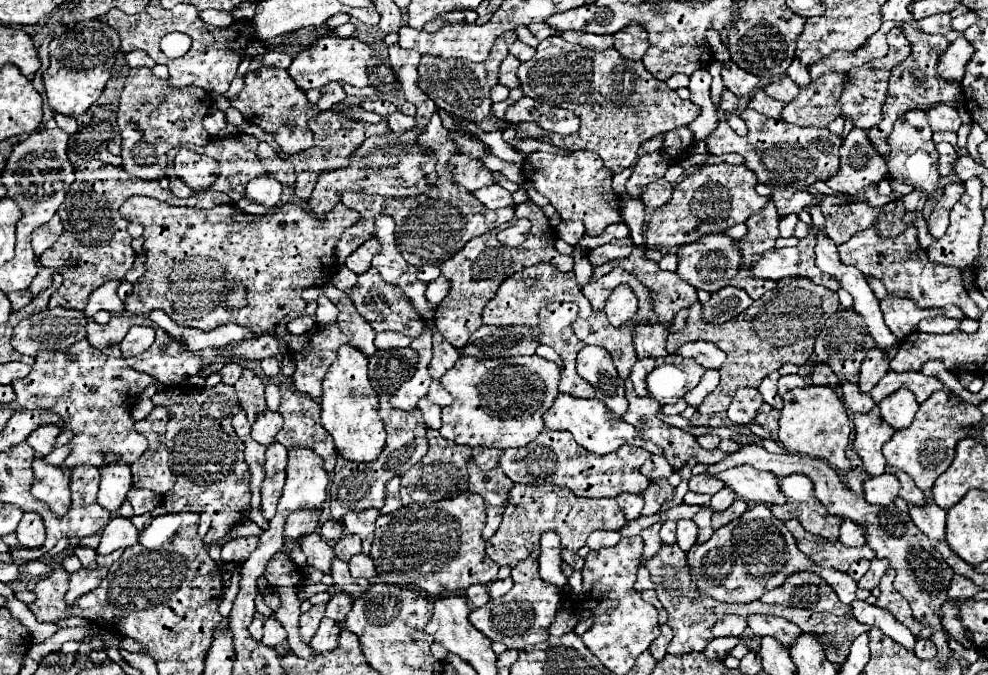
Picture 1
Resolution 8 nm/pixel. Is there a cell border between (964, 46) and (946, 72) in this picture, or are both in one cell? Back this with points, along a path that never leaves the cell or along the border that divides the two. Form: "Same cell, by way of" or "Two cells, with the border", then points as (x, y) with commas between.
Same cell, by way of (959, 61)

